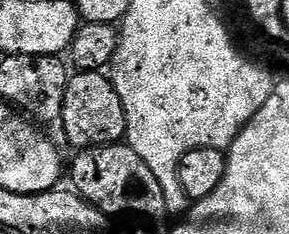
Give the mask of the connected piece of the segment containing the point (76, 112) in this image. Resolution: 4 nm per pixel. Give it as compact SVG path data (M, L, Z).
M75 72L67 79L65 104L63 105L63 127L67 141L75 148L109 146L126 139L125 108L121 96L117 96L115 85L103 72Z

